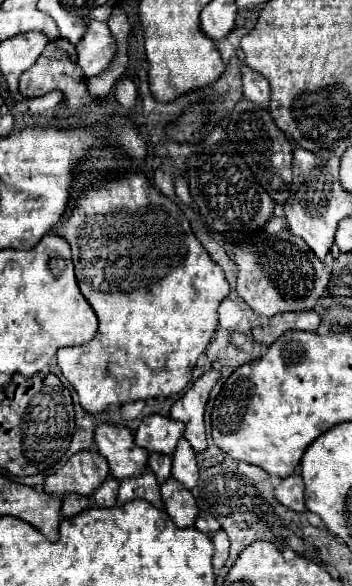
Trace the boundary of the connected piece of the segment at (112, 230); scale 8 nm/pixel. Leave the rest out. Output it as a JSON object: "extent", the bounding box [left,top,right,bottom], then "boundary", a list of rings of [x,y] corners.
{"extent":[56,169,230,413],"boundary":[[[129,169],[123,171],[120,177],[116,177],[106,185],[98,185],[88,189],[84,195],[79,195],[76,207],[72,209],[70,217],[60,225],[60,229],[56,231],[58,235],[66,237],[70,247],[72,247],[72,261],[76,267],[76,279],[80,285],[82,295],[86,297],[86,301],[92,305],[100,325],[98,325],[98,333],[92,341],[80,345],[80,347],[62,347],[58,349],[56,357],[58,357],[58,367],[62,369],[64,377],[74,385],[74,389],[78,391],[80,397],[80,405],[84,409],[88,409],[90,413],[100,413],[108,407],[116,407],[116,405],[124,405],[130,401],[138,401],[138,399],[148,399],[148,397],[170,397],[170,395],[178,395],[188,381],[192,379],[192,369],[196,367],[198,355],[206,349],[212,333],[218,327],[218,305],[220,301],[228,295],[230,285],[224,277],[224,271],[218,263],[212,261],[212,257],[208,255],[208,251],[202,247],[202,243],[194,237],[190,223],[186,219],[186,215],[178,209],[176,203],[172,203],[168,197],[164,197],[156,187],[152,187],[148,183],[148,179],[144,174],[131,172]]]}

